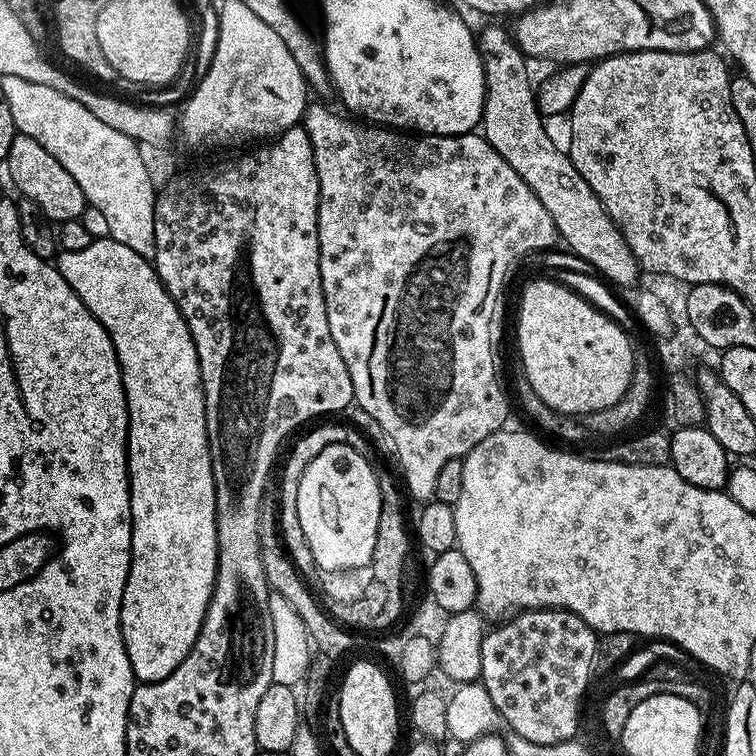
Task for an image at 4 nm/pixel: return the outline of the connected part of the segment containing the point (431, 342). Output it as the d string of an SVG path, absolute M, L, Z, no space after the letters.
M312 102L305 108L302 121L314 150L314 170L318 174L318 246L326 318L330 322L330 334L342 354L342 362L346 362L346 370L350 370L355 403L366 410L366 414L370 414L370 418L374 418L382 430L386 430L394 453L400 459L400 468L404 471L402 484L406 492L408 487L414 499L427 502L436 495L434 482L438 478L438 470L442 470L446 462L467 456L474 446L478 446L478 442L505 427L508 400L496 385L496 356L492 353L491 328L492 319L496 316L496 300L488 296L488 288L496 288L503 282L508 267L519 256L550 247L552 243L557 243L558 235L554 221L546 212L546 207L539 202L538 195L530 190L513 166L494 150L483 135L475 131L464 132L461 136L401 134L388 126L369 126L352 118L347 119L335 116L324 104Z

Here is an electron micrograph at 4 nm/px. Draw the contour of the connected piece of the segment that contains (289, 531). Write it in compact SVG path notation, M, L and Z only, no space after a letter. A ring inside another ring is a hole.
M320 424L317 428L309 427L304 437L293 446L288 452L288 461L284 464L284 473L280 476L280 508L278 507L278 531L283 539L285 548L288 549L288 555L296 564L301 576L311 577L314 572L312 555L310 554L310 546L306 542L306 534L302 534L302 522L298 522L298 482L302 478L302 474L306 470L306 466L314 458L318 458L318 454L322 454L322 450L331 444L347 444L351 443L354 450L367 453L370 448L370 441L359 428L344 424Z

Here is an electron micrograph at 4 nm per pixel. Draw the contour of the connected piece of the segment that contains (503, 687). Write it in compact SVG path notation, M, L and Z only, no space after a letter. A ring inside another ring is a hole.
M530 608L521 610L511 618L505 619L503 622L497 623L496 628L485 631L483 640L481 642L481 674L479 676L479 683L484 685L486 694L490 694L490 702L494 702L494 706L498 710L501 721L512 731L513 737L534 742L538 746L554 746L561 744L567 740L576 740L578 734L576 731L580 728L580 703L584 700L584 695L588 692L588 683L592 680L592 664L597 663L598 660L598 633L590 626L586 626L586 622L582 622L582 618L578 618L578 614L567 612L561 608Z

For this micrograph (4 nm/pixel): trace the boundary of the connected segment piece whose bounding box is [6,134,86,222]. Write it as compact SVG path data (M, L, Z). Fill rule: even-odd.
M17 134L14 142L10 142L6 167L13 186L21 192L19 195L37 204L49 220L63 222L80 219L86 207L82 186L74 182L70 170L66 170L66 166L62 166L62 162L58 162L58 158L54 158L54 154L42 146L42 142L34 142L34 138Z

